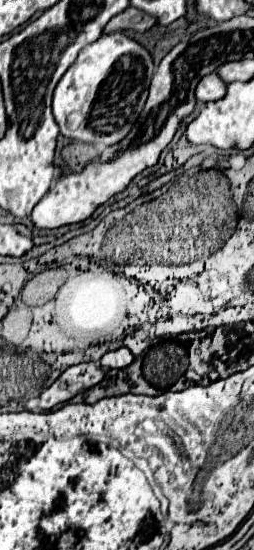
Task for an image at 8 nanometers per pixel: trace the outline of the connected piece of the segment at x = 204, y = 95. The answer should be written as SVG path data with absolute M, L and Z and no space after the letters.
M210 73L210 75L202 77L202 81L196 87L196 99L198 99L198 103L218 101L224 95L226 95L226 83L216 73Z

